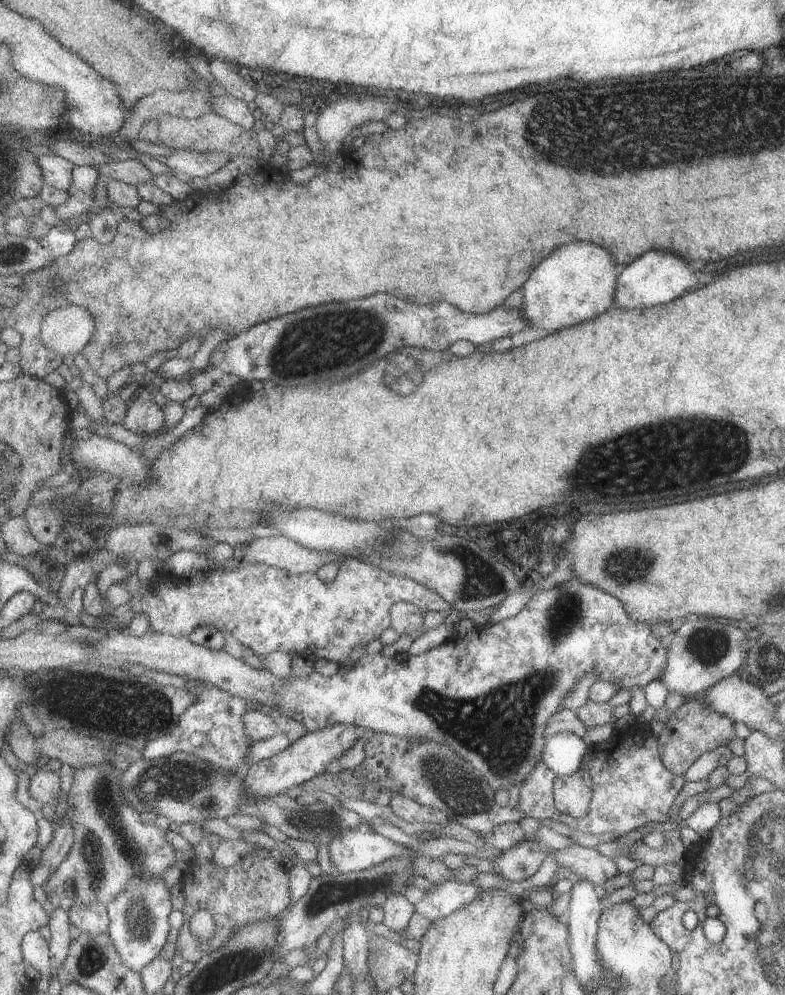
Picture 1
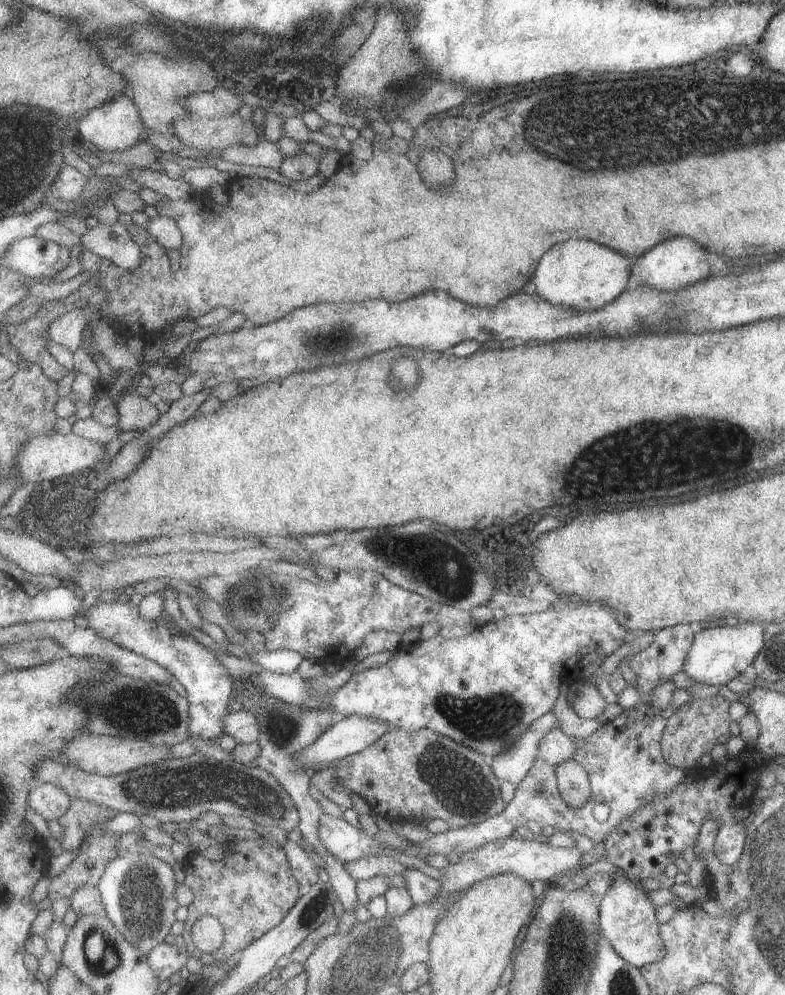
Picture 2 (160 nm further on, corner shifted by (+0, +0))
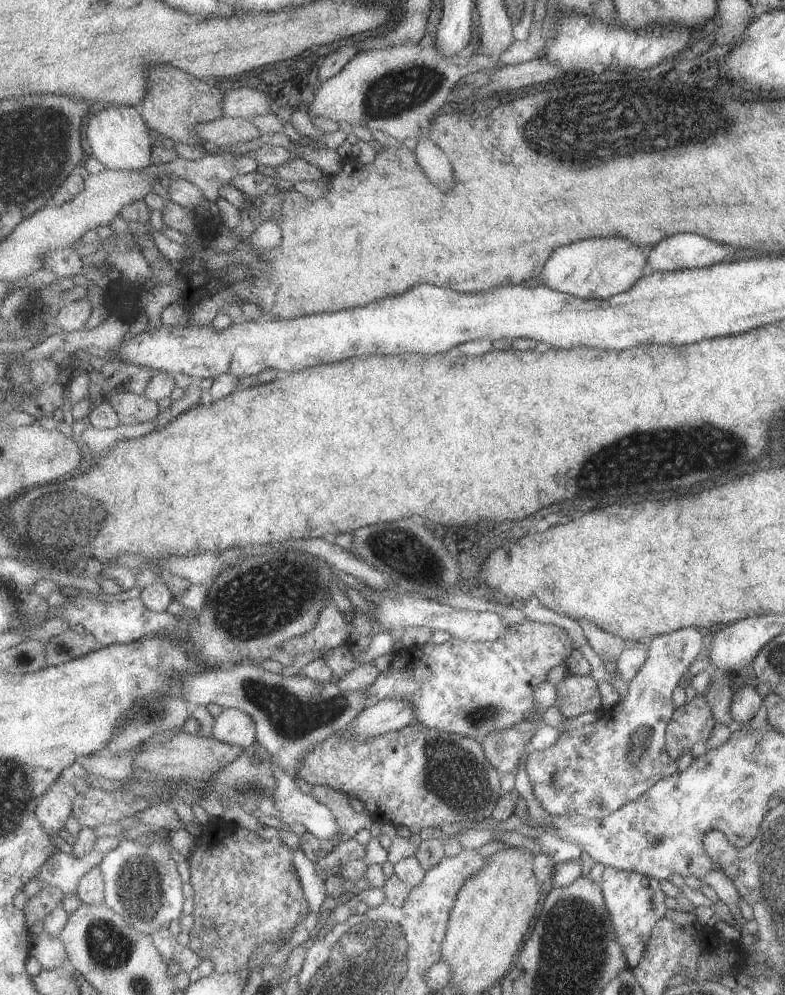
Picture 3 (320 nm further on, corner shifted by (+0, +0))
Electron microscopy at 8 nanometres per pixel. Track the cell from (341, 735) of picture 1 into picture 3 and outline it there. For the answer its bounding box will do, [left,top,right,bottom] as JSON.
[349,698,416,739]

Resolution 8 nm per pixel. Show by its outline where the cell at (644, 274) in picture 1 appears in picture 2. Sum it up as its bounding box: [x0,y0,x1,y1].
[632,236,710,292]

